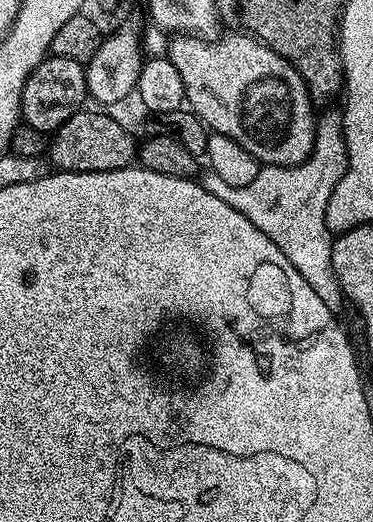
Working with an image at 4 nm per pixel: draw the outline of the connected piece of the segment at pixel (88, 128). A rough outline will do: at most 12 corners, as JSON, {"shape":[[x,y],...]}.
{"shape":[[108,111],[76,112],[52,133],[56,171],[130,167],[139,144]]}

